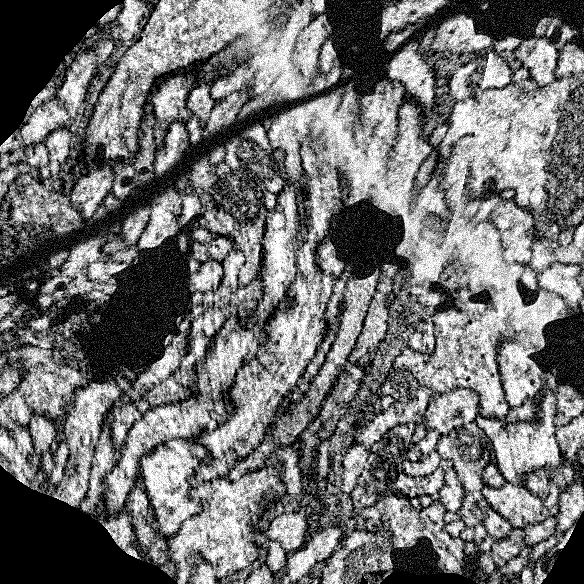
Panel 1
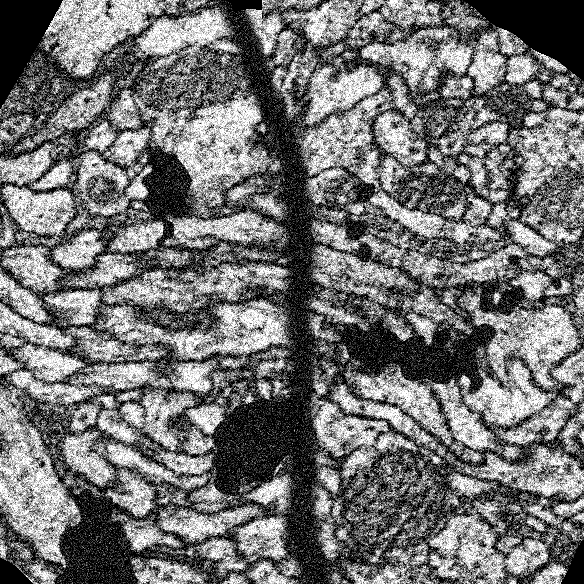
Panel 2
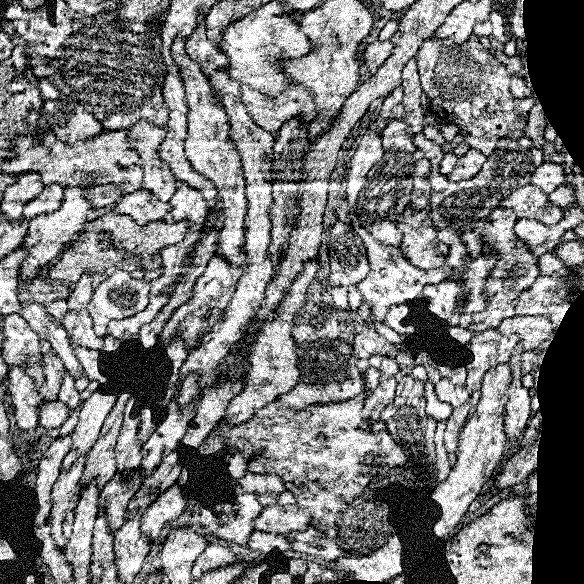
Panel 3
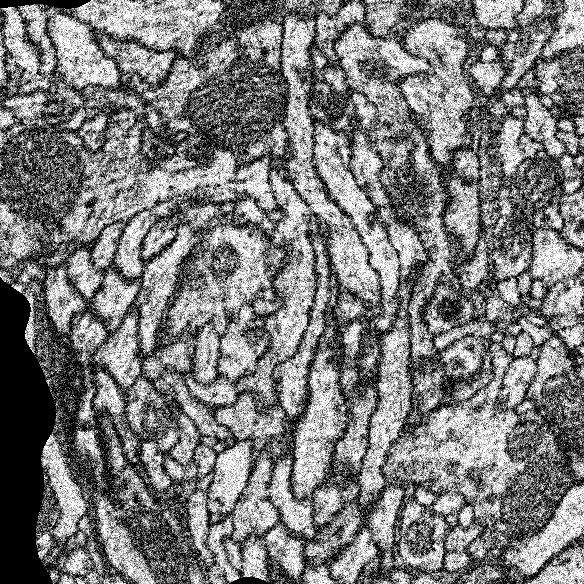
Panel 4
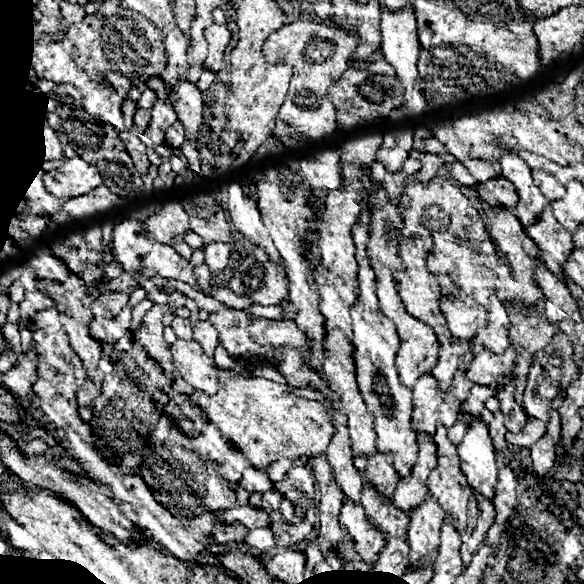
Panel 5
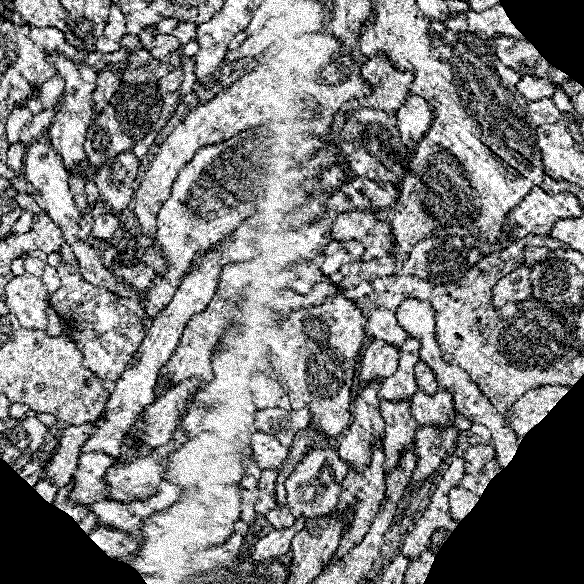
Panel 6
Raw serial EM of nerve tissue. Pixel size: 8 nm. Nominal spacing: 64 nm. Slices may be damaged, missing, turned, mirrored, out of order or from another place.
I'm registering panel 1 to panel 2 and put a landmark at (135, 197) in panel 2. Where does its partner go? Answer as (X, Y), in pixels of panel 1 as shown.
(461, 106)

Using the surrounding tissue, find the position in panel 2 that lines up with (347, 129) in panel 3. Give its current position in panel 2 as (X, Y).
(449, 262)

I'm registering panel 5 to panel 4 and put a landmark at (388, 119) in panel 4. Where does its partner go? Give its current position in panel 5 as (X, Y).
(310, 98)

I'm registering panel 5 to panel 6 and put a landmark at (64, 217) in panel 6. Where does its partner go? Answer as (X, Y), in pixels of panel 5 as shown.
(178, 269)

